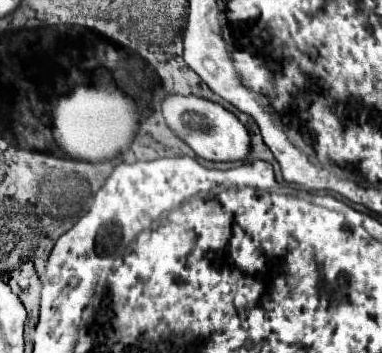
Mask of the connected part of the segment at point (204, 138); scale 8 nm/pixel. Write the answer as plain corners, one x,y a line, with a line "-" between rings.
168,95
162,103
164,119
168,127
184,139
198,157
208,159
208,161
244,161
248,159
252,145
250,145
250,133
248,129
238,121
238,117
224,109
222,105
200,99
194,95
182,97
182,95

